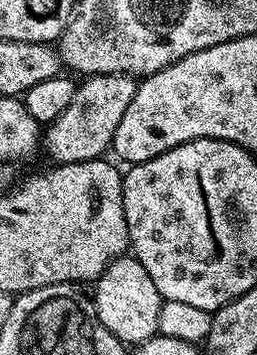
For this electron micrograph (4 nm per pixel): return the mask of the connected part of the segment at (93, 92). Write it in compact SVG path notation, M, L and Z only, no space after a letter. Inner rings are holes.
M125 72L118 74L98 74L81 79L76 86L74 102L58 114L55 122L47 125L42 136L43 151L56 164L73 164L98 160L112 147L114 130L118 130L118 122L122 122L122 114L126 114L126 106L136 93L137 77L127 76Z

